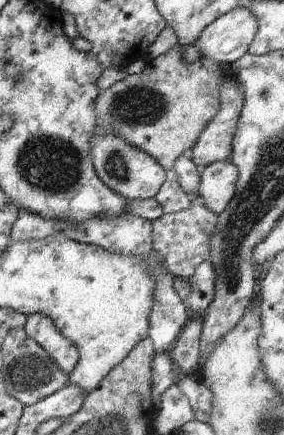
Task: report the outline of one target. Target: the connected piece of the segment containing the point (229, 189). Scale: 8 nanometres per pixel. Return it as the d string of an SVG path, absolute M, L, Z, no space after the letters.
M230 160L214 162L200 168L200 178L198 194L204 205L216 215L221 214L235 196L238 168Z

